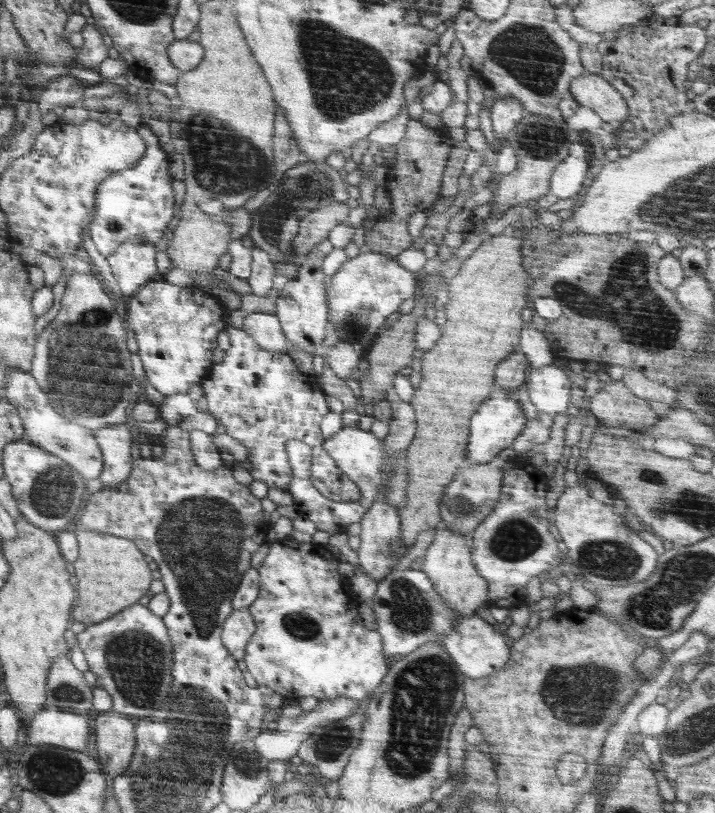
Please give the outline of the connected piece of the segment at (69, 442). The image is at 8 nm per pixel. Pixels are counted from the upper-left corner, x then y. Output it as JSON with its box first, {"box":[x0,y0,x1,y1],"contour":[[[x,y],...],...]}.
{"box":[5,369,105,480],"contour":[[[10,369],[7,372],[5,392],[5,397],[10,400],[10,404],[18,408],[24,419],[26,425],[24,441],[33,442],[56,454],[58,458],[66,460],[85,480],[102,477],[105,470],[105,453],[95,431],[88,426],[82,426],[68,415],[56,412],[56,408],[48,402],[48,394],[40,388],[38,379],[34,378],[32,373],[22,369]]]}

